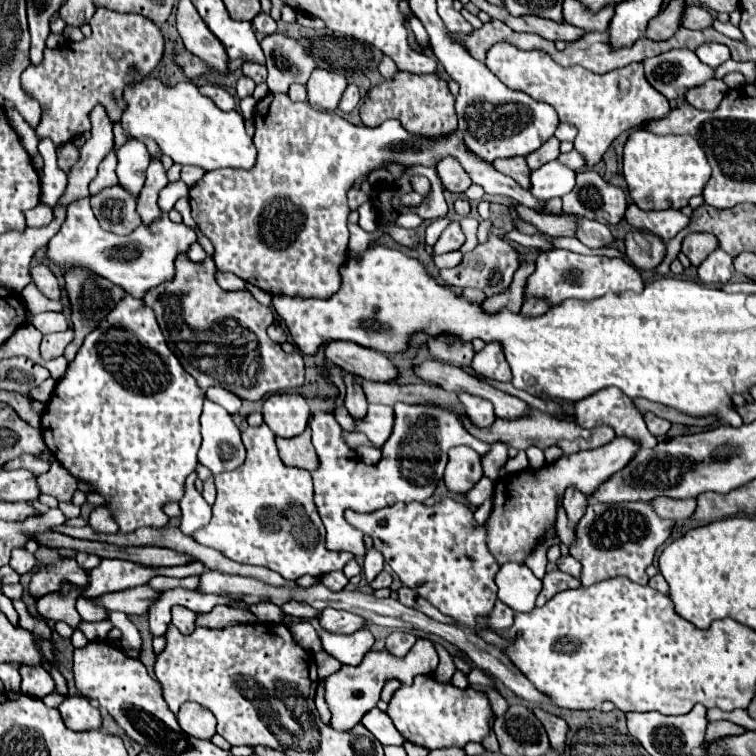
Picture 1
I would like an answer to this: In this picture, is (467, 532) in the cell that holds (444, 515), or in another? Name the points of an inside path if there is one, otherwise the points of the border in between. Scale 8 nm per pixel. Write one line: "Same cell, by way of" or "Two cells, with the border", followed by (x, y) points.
Same cell, by way of (454, 528)

